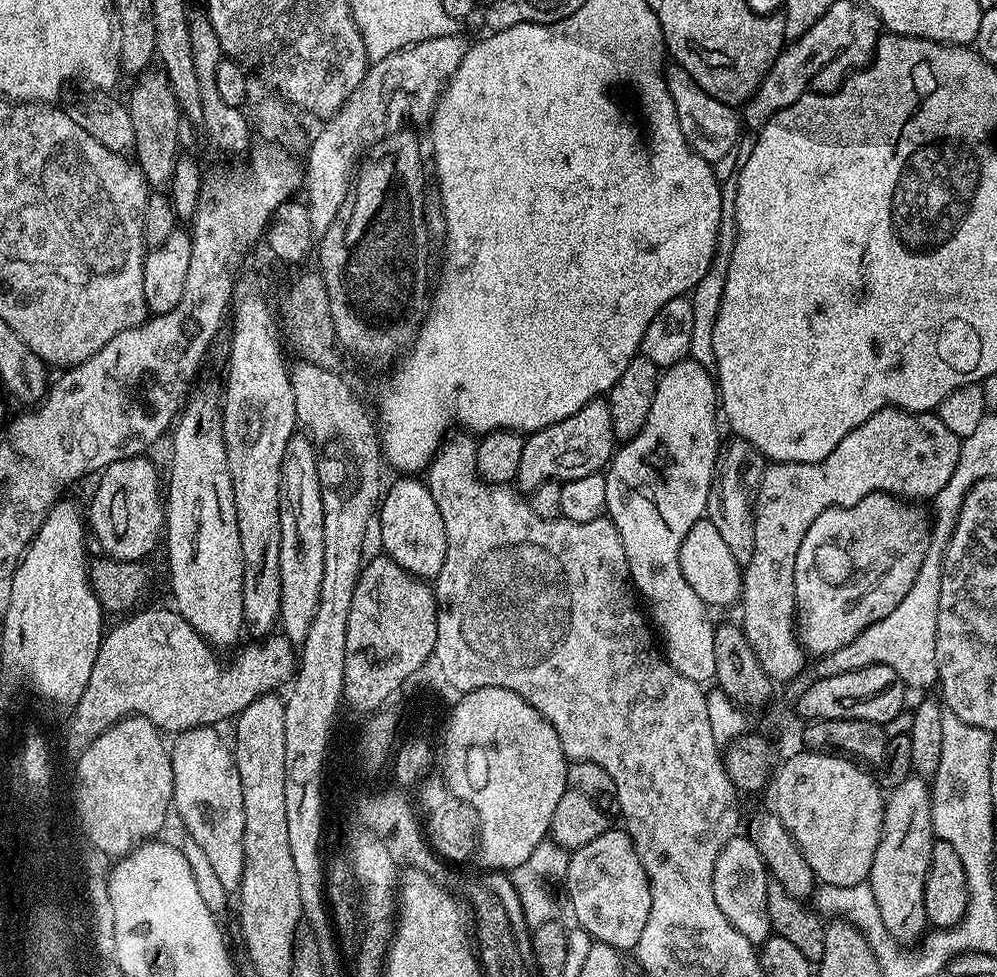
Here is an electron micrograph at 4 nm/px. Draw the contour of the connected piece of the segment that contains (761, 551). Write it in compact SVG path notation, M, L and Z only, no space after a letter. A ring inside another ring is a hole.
M883 408L874 413L862 426L850 430L826 458L809 464L781 464L772 462L760 475L760 484L754 493L754 558L743 565L742 627L754 654L758 654L760 668L773 682L792 680L804 668L806 653L800 647L794 625L796 624L796 591L794 590L794 558L798 546L806 538L806 530L818 514L827 508L845 508L862 502L871 492L904 494L916 488L916 480L945 482L954 474L958 464L961 437L956 436L940 421L935 411L907 412L905 408Z

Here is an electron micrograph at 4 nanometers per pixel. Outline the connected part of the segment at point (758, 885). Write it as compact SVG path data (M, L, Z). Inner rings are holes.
M737 834L730 842L726 842L718 854L718 862L714 862L714 900L718 902L718 910L722 910L730 926L734 926L734 930L738 930L738 934L742 934L742 938L754 946L763 944L773 935L766 906L769 879L762 854L758 854L758 846L754 846L754 842L744 834Z

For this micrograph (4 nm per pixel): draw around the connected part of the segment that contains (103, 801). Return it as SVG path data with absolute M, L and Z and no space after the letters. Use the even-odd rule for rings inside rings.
M135 714L131 716L125 716L124 719L119 720L117 724L112 724L103 732L100 736L95 736L91 742L88 743L88 747L85 748L80 758L75 761L74 767L76 767L76 777L74 777L74 784L80 787L79 801L80 810L83 812L84 824L87 825L87 830L92 835L92 839L96 840L100 847L107 848L110 852L123 852L128 848L132 841L140 839L140 836L144 836L148 840L159 837L160 831L164 828L164 823L168 820L168 812L170 816L170 809L173 807L172 803L172 791L174 790L174 770L172 769L172 757L170 755L169 745L164 745L165 737L162 735L159 728L155 728L151 722L146 719L145 716L137 716Z

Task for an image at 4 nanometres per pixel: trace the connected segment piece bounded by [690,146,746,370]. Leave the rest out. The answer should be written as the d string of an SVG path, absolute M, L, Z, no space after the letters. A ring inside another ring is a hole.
M737 146L726 154L726 158L715 161L716 178L720 182L720 193L722 194L722 218L718 222L718 238L714 258L710 262L710 270L702 274L702 278L690 293L692 309L694 310L694 330L690 338L691 359L698 361L703 368L715 369L716 359L714 358L714 322L718 318L718 310L722 302L722 290L726 290L726 274L730 254L734 254L734 242L736 241L736 219L734 218L734 198L736 197L736 173L746 155L743 147Z

